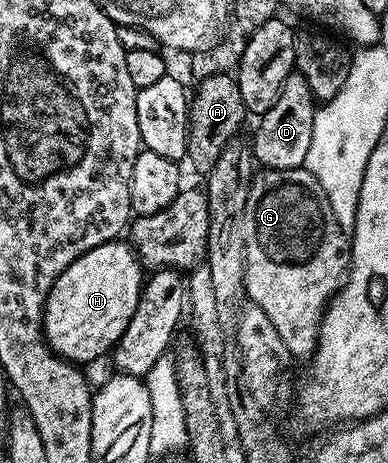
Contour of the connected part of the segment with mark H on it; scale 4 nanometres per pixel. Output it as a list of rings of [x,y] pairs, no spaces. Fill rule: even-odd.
[[[119,239],[106,241],[103,245],[85,251],[85,255],[69,263],[69,267],[57,275],[43,308],[43,336],[55,356],[72,363],[95,361],[102,353],[110,354],[121,339],[125,327],[129,327],[129,319],[133,319],[133,311],[137,311],[145,269],[130,244],[123,242],[122,245],[121,242]]]

